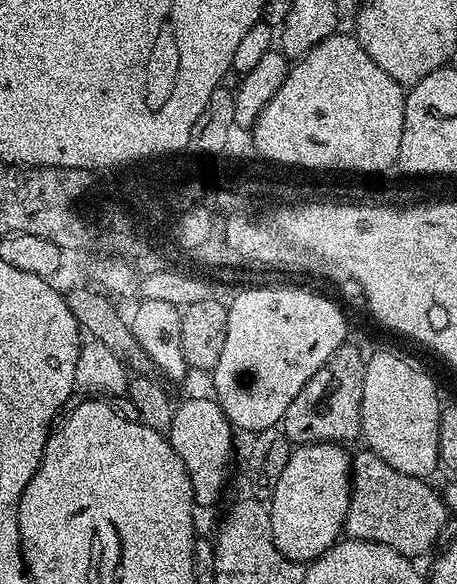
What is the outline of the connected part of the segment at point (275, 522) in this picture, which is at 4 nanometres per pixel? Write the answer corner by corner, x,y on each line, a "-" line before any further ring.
310,442
298,445
287,460
287,468
283,468
283,476
279,476
279,484
275,484
273,495
269,497
267,503
271,536
275,540
275,548
279,548
279,552
283,552
283,556
287,556
293,562
302,564
312,562
342,537
353,487
351,454
345,450
348,449
344,445
335,442

